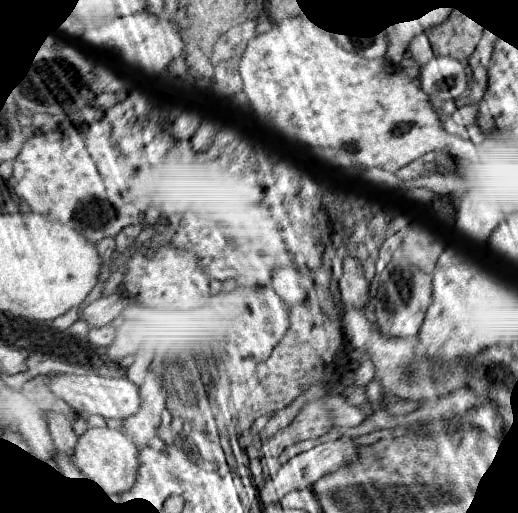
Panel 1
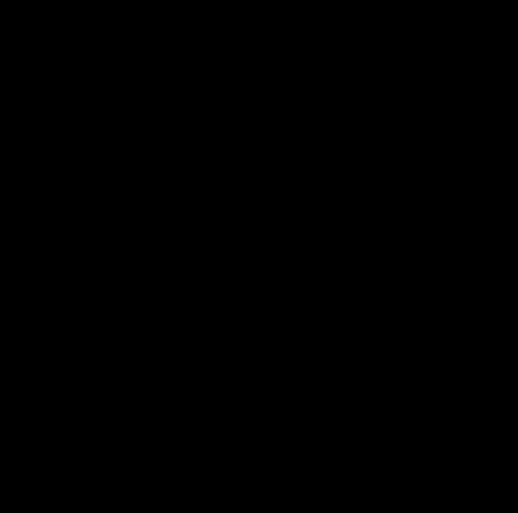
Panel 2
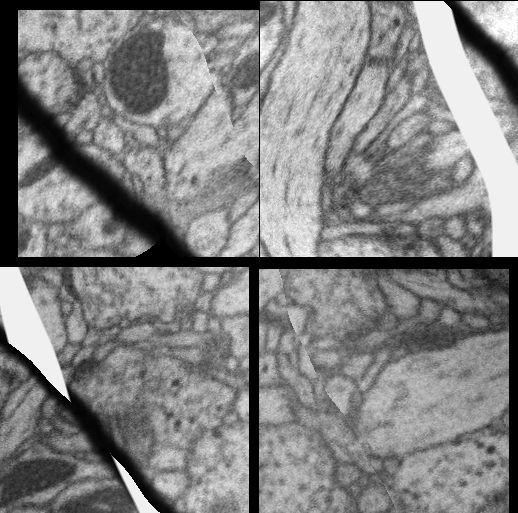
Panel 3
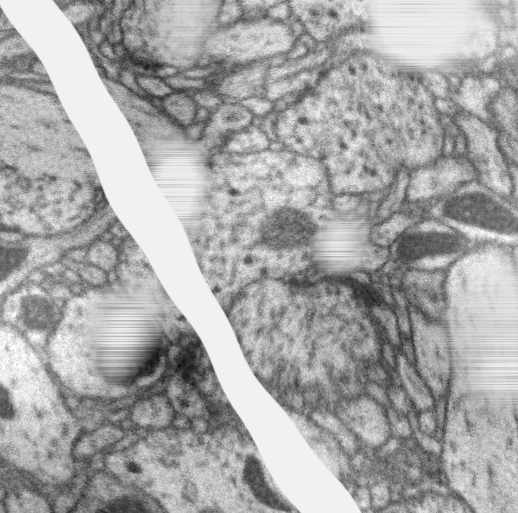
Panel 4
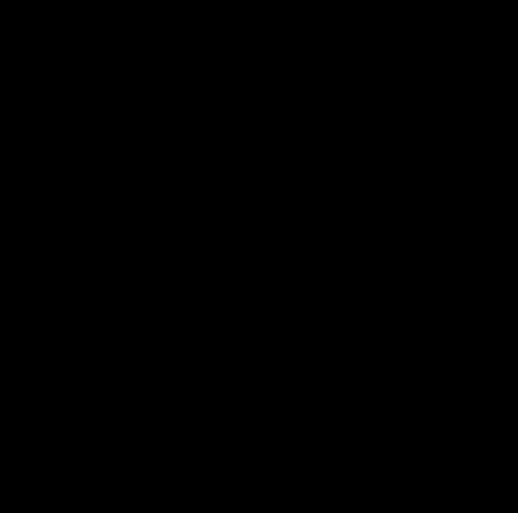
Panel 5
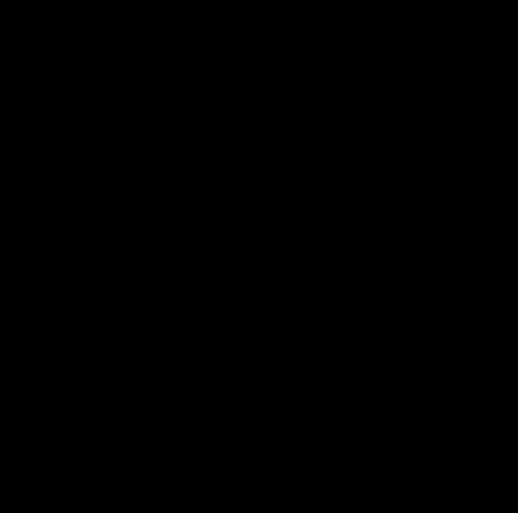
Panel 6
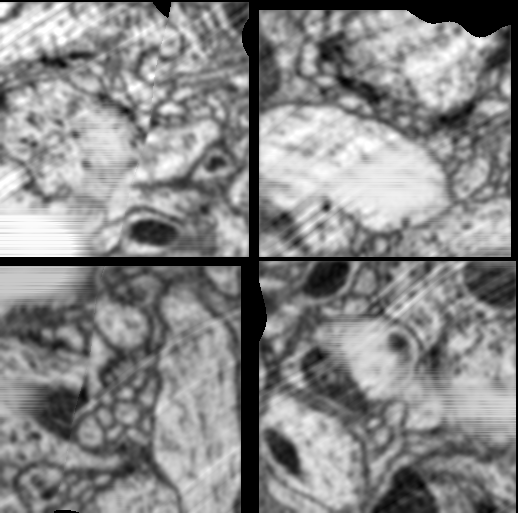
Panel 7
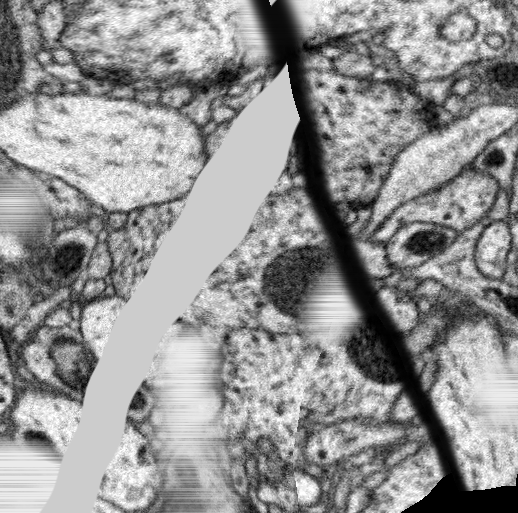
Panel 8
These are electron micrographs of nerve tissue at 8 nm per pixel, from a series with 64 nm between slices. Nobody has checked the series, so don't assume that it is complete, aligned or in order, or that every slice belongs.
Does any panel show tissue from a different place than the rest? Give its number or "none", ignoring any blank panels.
none

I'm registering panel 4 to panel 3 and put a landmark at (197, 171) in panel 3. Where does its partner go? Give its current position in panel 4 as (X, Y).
(38, 447)

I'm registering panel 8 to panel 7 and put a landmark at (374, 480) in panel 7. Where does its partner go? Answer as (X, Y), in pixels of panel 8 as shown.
(160, 473)

